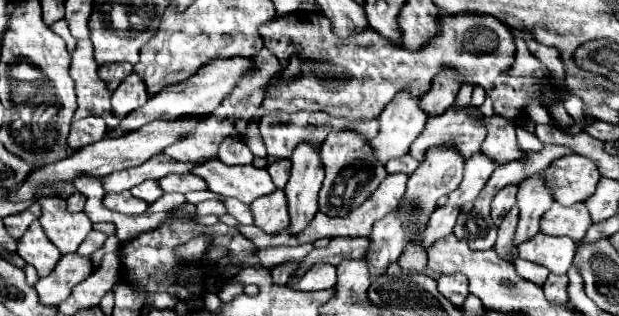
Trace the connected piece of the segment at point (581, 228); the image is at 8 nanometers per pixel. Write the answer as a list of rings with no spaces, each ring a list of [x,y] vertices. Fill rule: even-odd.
[[[552,203],[552,207],[540,219],[540,233],[544,235],[566,235],[572,241],[580,243],[586,235],[586,229],[592,225],[588,217],[588,209],[584,203],[576,203],[572,207],[562,207]]]

